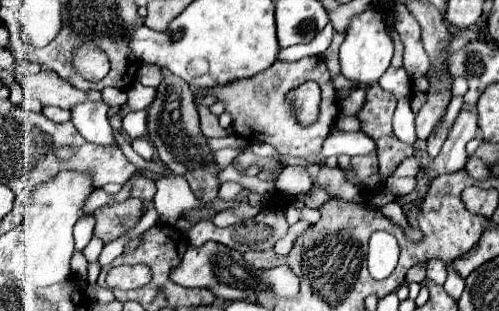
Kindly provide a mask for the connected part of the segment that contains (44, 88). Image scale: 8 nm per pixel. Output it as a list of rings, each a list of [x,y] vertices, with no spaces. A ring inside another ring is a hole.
[[[19,71],[19,81],[23,91],[27,91],[31,97],[39,99],[41,105],[55,105],[61,109],[71,109],[77,103],[83,101],[101,101],[99,91],[79,91],[67,81],[63,81],[57,73],[37,73],[37,75],[23,75]]]

